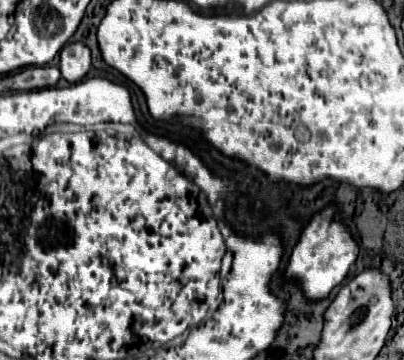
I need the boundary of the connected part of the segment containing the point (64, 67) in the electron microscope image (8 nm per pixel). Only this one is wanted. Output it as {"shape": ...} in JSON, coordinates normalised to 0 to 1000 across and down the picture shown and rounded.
{"shape":[[[178,117],[178,122],[163,122],[163,133],[153,133],[144,189],[149,189],[158,222],[168,222],[173,233],[188,233],[218,206],[223,172],[228,172],[223,139],[213,133],[213,122]]]}

